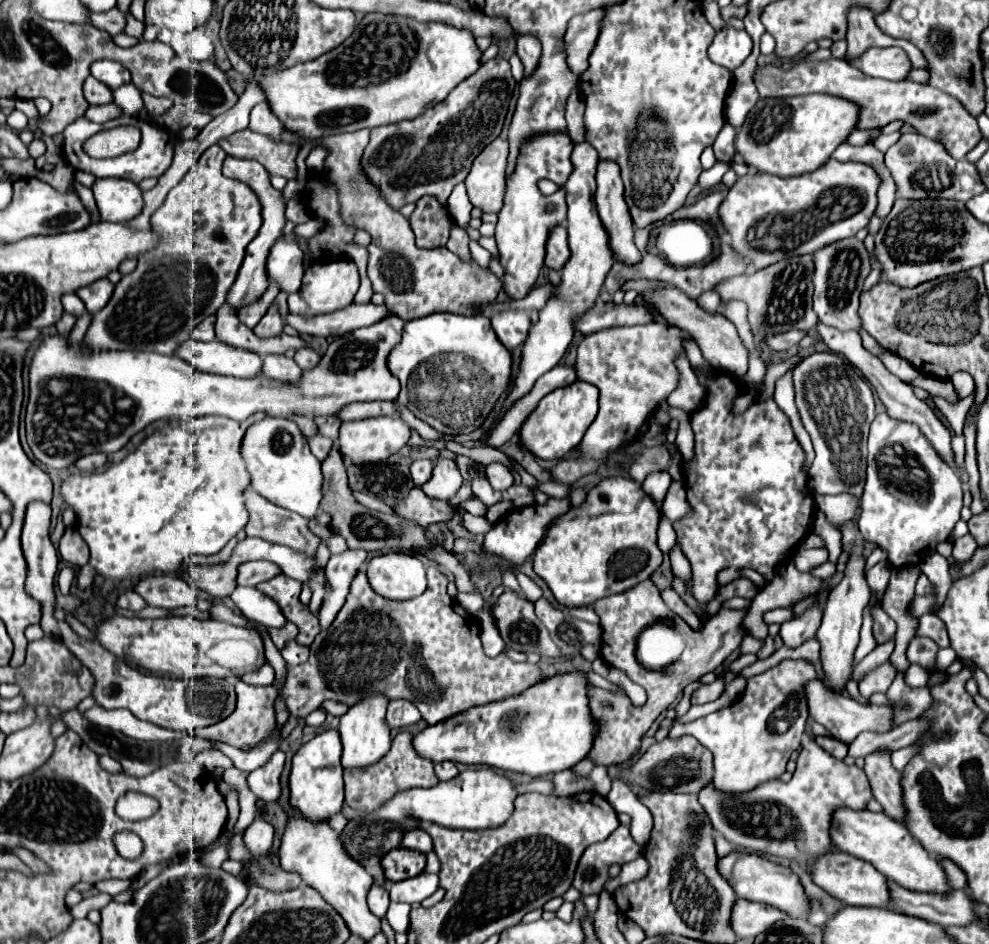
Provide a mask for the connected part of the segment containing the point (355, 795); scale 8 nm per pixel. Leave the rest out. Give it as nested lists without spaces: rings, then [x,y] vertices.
[[[400,731],[396,739],[392,739],[392,747],[380,763],[374,763],[372,767],[360,767],[360,771],[348,771],[344,769],[344,783],[346,783],[346,805],[360,813],[372,813],[380,803],[386,803],[396,795],[396,791],[408,791],[412,787],[432,787],[438,783],[434,773],[434,763],[430,759],[424,759],[416,755],[416,749],[412,747],[414,735],[410,731]]]

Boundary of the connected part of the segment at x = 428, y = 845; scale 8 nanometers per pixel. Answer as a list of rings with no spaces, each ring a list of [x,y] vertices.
[[[412,829],[412,831],[408,831],[408,835],[404,835],[402,847],[414,849],[414,851],[420,851],[420,853],[428,853],[428,851],[432,851],[432,839],[426,831]]]

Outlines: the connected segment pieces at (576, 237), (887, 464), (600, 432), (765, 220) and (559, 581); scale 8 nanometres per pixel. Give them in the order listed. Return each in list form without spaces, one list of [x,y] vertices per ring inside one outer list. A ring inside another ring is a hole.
[[[578,143],[572,151],[572,163],[574,171],[570,179],[566,181],[566,203],[568,203],[568,243],[570,243],[570,259],[562,269],[562,285],[556,289],[556,297],[540,311],[538,323],[530,329],[530,335],[522,349],[522,363],[520,373],[514,379],[514,389],[506,399],[504,409],[512,405],[514,399],[524,397],[536,379],[558,365],[562,355],[566,353],[572,335],[574,335],[574,319],[592,307],[592,303],[598,299],[598,293],[602,289],[604,277],[614,265],[614,253],[610,247],[608,231],[604,229],[598,209],[594,203],[594,191],[596,191],[596,165],[598,165],[598,151],[590,143]]]
[[[886,413],[876,415],[870,425],[868,435],[868,469],[866,469],[866,487],[862,495],[862,513],[858,519],[860,533],[866,541],[876,543],[888,551],[888,561],[892,567],[916,565],[928,553],[934,553],[936,543],[950,537],[956,521],[960,519],[962,509],[962,489],[960,479],[948,463],[932,449],[920,429],[908,421],[896,421]]]
[[[650,323],[636,327],[608,327],[586,335],[578,345],[576,377],[600,389],[600,411],[584,439],[576,447],[580,457],[566,457],[550,469],[552,481],[572,485],[580,477],[598,471],[604,457],[640,439],[640,429],[662,401],[678,387],[680,373],[676,359],[684,355],[684,341],[694,341],[686,331],[670,323]]]
[[[828,159],[820,169],[788,179],[756,175],[750,171],[728,191],[718,215],[732,237],[730,247],[738,251],[742,259],[748,259],[748,265],[764,269],[786,257],[814,253],[828,243],[854,237],[868,225],[868,219],[878,205],[878,185],[880,179],[874,169],[856,161],[840,163],[836,159]],[[776,223],[786,229],[776,231],[776,235],[770,231],[774,243],[774,247],[770,247],[764,233],[768,233],[768,227],[772,229]]]
[[[624,477],[602,479],[602,483],[588,491],[588,499],[582,507],[572,507],[572,511],[550,525],[544,541],[534,553],[534,573],[546,581],[554,599],[566,607],[586,607],[594,605],[598,599],[622,593],[648,579],[662,563],[662,551],[656,543],[658,519],[660,511],[642,491],[640,483]]]

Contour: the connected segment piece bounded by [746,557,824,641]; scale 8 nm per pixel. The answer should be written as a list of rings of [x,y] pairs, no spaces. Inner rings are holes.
[[[792,557],[786,559],[782,565],[776,567],[776,573],[772,579],[766,581],[764,589],[754,597],[750,609],[748,609],[748,633],[764,641],[768,637],[768,625],[764,623],[762,615],[770,609],[792,608],[796,603],[818,595],[824,583],[808,573],[796,571],[796,565],[792,565]]]

